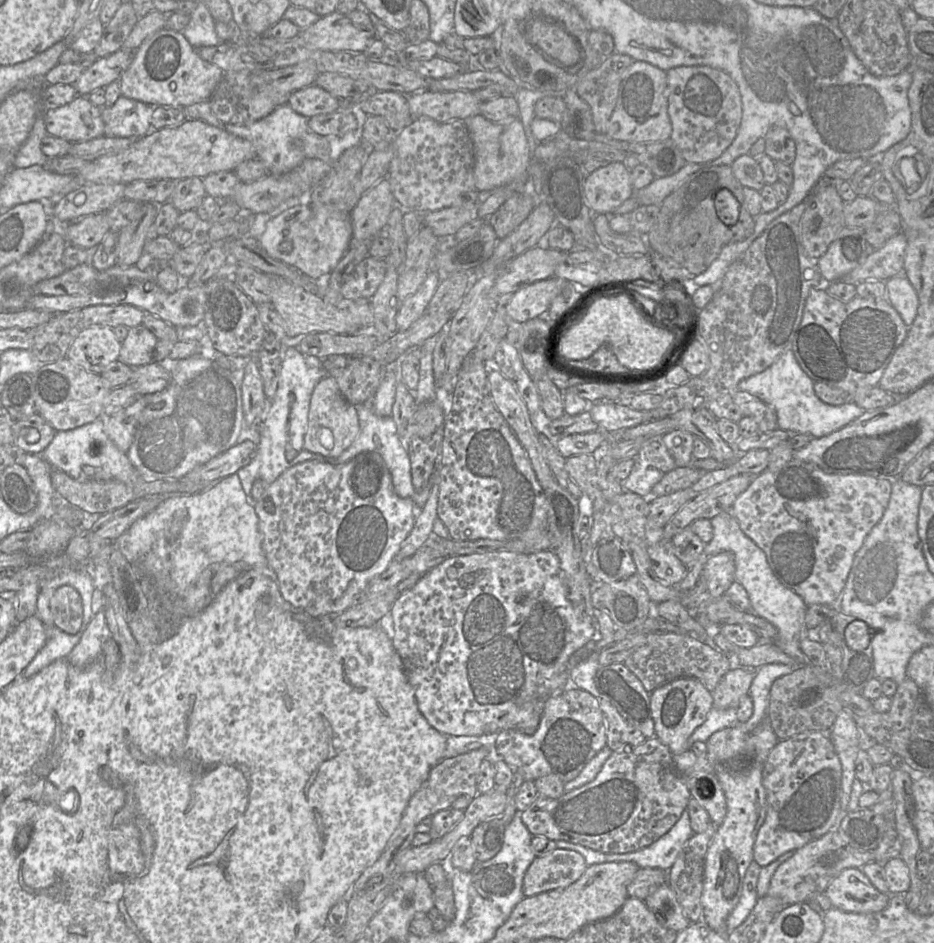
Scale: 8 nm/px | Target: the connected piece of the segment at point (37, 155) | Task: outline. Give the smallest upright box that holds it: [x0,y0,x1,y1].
[13,103,49,168]

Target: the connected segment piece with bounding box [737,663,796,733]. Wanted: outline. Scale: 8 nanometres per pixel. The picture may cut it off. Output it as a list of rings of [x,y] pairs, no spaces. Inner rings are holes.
[[[771,663],[763,665],[755,670],[755,676],[749,689],[754,711],[751,718],[742,724],[737,724],[741,730],[751,733],[760,722],[768,716],[770,690],[774,681],[784,675],[793,673],[796,666]]]

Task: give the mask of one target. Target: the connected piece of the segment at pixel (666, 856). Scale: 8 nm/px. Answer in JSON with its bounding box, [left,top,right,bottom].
[587,809,693,871]

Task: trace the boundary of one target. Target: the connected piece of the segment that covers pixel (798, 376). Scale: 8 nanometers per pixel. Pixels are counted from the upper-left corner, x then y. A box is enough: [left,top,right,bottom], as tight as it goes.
[736,349,865,438]

